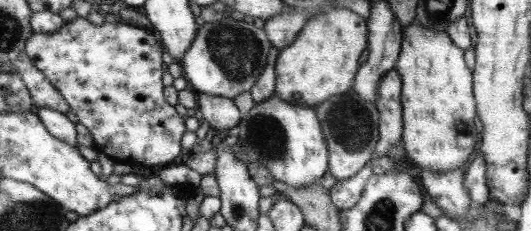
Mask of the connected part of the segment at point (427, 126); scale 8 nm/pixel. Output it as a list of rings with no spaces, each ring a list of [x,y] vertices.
[[[412,23],[402,30],[402,52],[395,70],[402,75],[402,143],[413,167],[429,172],[449,172],[463,167],[475,144],[479,142],[479,132],[475,130],[474,74],[467,68],[463,49],[445,31],[433,31],[421,23]]]

